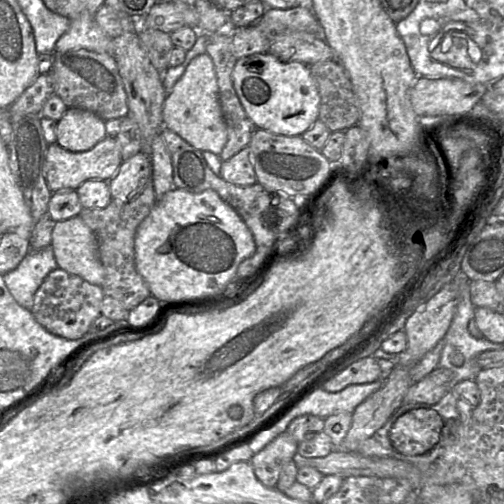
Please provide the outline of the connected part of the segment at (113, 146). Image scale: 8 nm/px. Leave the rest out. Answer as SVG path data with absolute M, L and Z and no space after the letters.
M106 136L92 149L84 152L71 152L62 148L57 142L50 144L46 152L44 176L52 193L77 188L87 180L109 181L118 171L122 158L115 137Z

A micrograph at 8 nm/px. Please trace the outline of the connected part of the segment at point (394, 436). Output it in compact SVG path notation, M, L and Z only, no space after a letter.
M413 408L402 414L390 430L393 447L406 456L424 455L439 442L443 421L425 408Z

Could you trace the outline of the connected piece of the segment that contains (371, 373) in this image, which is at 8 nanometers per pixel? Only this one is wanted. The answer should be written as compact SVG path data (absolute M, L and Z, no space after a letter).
M373 357L356 359L337 375L321 384L319 388L335 393L355 384L367 384L383 377L382 371Z

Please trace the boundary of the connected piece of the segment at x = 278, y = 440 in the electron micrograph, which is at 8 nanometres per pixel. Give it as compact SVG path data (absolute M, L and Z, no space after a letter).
M284 432L254 454L250 463L264 486L276 488L281 468L285 462L295 458L298 444L290 434Z

